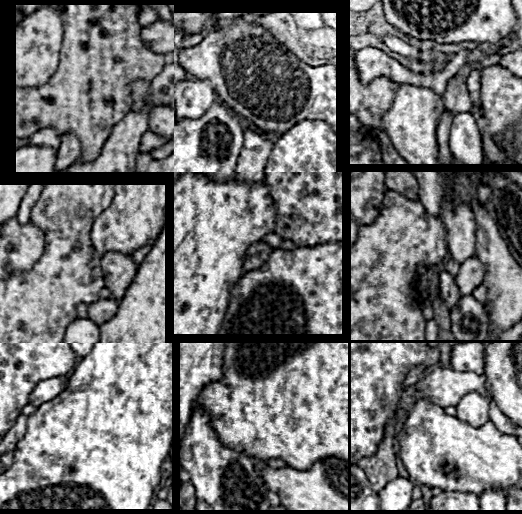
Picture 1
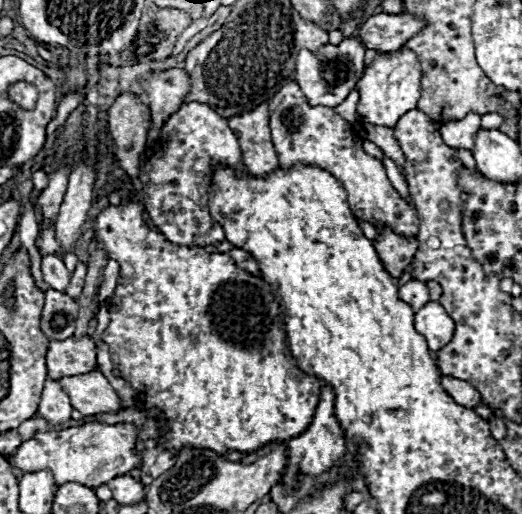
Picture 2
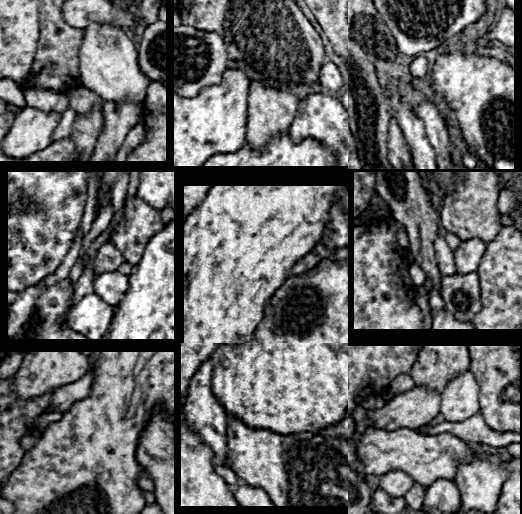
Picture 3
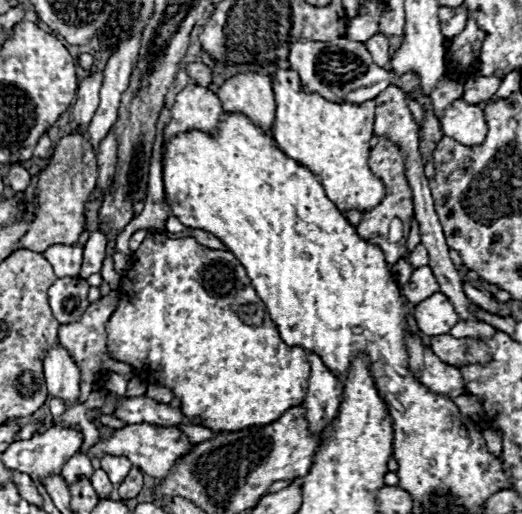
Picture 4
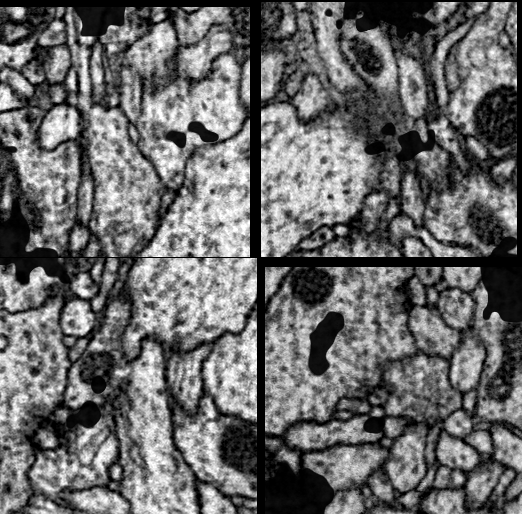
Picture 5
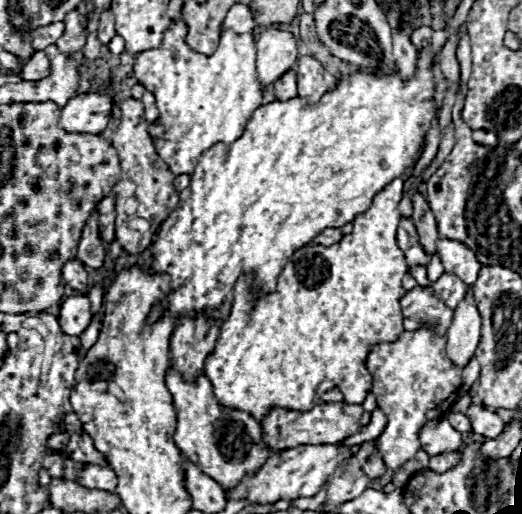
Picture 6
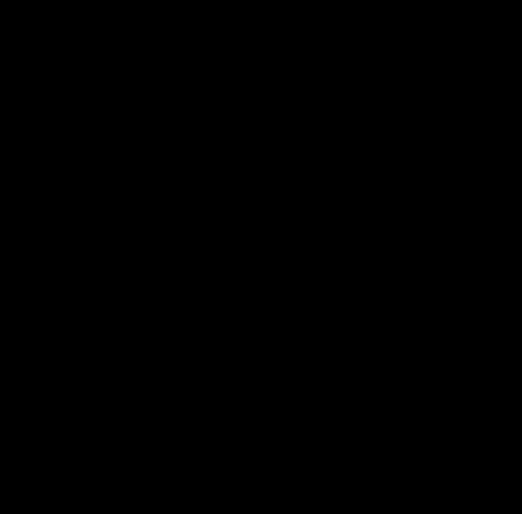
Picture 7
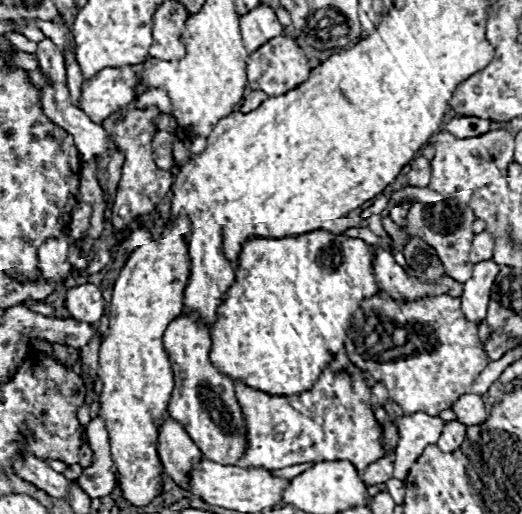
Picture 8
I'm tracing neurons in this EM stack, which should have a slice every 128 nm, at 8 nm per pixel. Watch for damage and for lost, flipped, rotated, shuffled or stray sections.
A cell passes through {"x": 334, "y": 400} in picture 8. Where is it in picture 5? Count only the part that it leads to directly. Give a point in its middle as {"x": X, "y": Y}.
{"x": 302, "y": 437}

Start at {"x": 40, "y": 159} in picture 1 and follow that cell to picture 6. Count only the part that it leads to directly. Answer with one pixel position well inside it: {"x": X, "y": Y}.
{"x": 88, "y": 113}

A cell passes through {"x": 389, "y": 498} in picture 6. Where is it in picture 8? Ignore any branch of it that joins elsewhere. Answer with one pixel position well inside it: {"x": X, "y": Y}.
{"x": 330, "y": 488}

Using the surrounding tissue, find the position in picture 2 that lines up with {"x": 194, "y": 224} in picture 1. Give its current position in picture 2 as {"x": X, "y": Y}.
{"x": 321, "y": 233}

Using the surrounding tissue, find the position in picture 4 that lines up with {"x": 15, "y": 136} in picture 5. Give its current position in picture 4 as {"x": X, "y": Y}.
{"x": 495, "y": 121}

